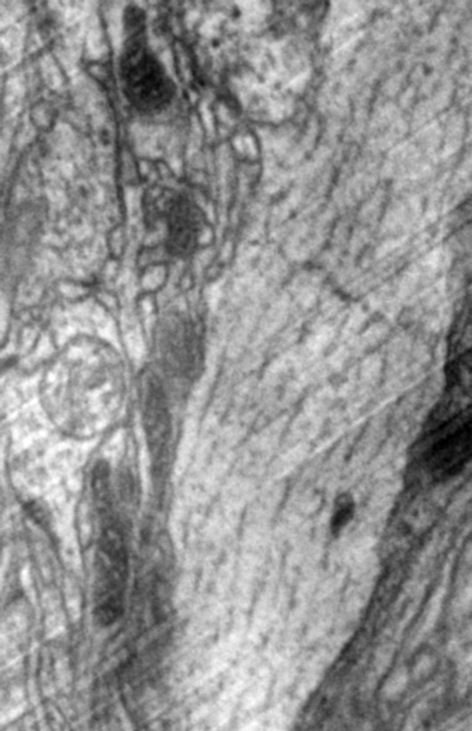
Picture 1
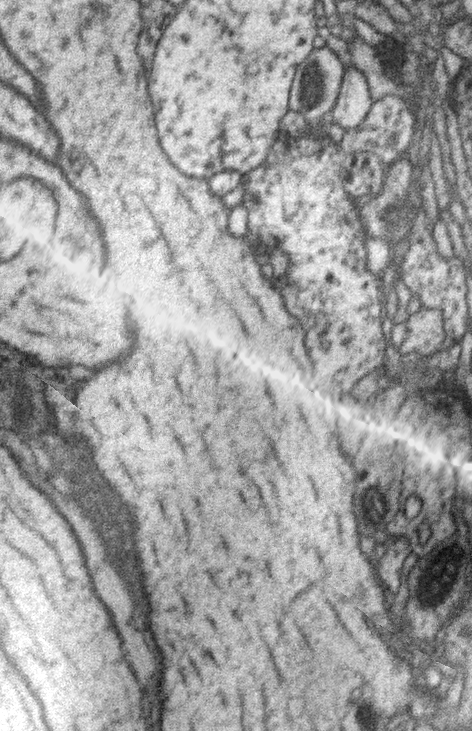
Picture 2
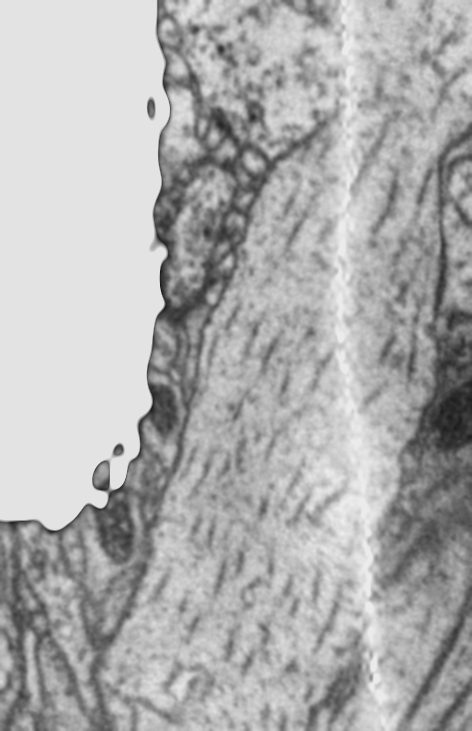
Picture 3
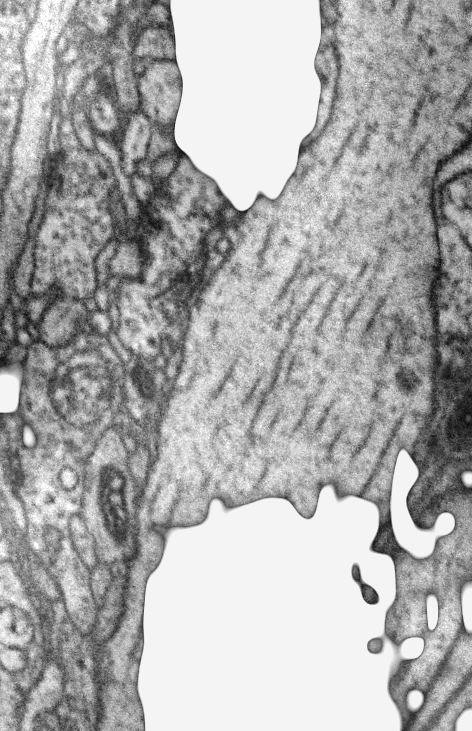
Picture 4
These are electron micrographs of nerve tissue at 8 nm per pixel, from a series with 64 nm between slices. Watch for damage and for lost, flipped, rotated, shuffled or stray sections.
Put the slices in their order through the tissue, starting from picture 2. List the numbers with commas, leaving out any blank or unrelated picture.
2, 4, 3, 1

